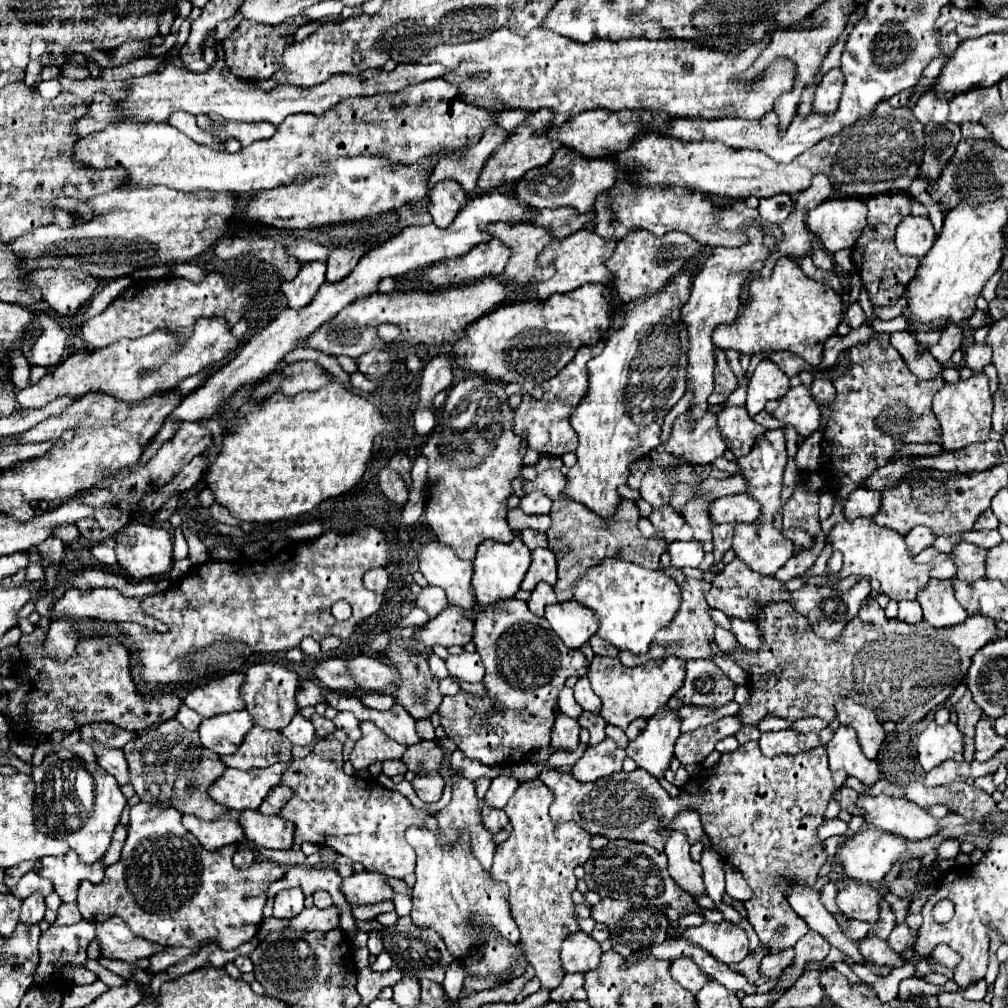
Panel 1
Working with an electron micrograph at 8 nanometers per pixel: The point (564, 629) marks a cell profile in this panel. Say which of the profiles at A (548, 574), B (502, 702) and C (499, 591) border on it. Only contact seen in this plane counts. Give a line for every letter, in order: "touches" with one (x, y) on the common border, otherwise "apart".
A: apart
B: touches (558, 635)
C: apart

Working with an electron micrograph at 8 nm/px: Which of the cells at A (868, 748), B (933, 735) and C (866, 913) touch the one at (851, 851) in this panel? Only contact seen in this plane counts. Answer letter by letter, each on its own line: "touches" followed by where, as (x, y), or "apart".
A: apart
B: apart
C: touches (862, 882)

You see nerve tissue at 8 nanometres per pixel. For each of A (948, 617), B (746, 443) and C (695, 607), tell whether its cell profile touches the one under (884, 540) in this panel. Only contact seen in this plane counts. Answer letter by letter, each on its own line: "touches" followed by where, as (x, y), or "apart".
A: touches (923, 589)
B: apart
C: apart

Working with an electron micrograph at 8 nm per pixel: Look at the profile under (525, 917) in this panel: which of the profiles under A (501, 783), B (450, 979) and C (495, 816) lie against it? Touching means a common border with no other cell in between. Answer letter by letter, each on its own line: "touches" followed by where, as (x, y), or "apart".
A: touches (512, 795)
B: touches (462, 969)
C: touches (506, 814)

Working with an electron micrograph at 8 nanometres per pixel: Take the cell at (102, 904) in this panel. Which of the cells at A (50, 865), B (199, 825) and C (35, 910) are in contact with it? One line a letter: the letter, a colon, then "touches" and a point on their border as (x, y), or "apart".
A: touches (90, 882)
B: touches (199, 841)
C: apart

